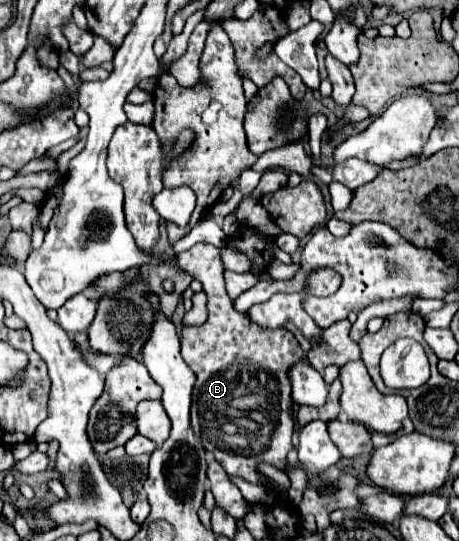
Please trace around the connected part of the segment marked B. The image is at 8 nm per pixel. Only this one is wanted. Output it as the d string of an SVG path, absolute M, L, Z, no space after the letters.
M197 243L177 255L177 265L203 283L209 299L209 319L203 325L183 325L181 331L181 355L197 377L191 401L191 427L227 475L265 485L265 477L257 473L259 463L271 463L281 471L287 467L285 457L291 451L295 427L289 369L297 361L307 361L307 355L289 331L261 329L249 321L247 313L239 313L233 307L233 299L225 291L221 249Z

